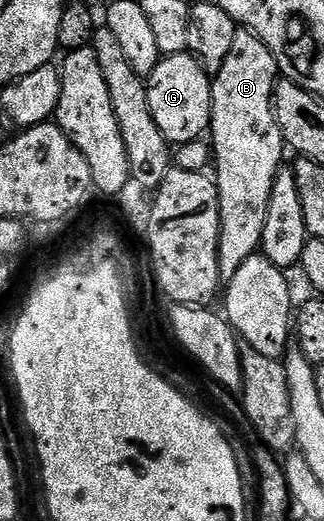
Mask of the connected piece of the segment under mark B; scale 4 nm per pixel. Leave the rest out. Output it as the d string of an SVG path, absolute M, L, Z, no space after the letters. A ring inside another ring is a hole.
M239 29L235 41L231 44L231 53L227 61L212 76L213 80L213 116L209 122L211 138L211 159L217 163L215 182L219 193L219 213L221 214L221 232L219 233L219 273L222 280L228 281L243 266L247 257L258 254L263 237L263 225L267 221L267 205L271 205L271 189L275 177L282 171L281 158L287 155L285 138L275 121L273 112L273 88L279 82L277 62L263 45L263 41L252 31Z

